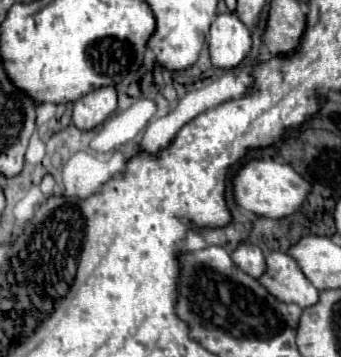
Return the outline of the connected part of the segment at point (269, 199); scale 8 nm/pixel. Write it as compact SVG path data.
M253 159L247 165L243 165L233 179L237 205L271 219L281 219L297 213L303 207L311 189L313 185L305 177L301 177L291 165L279 163L275 159Z

